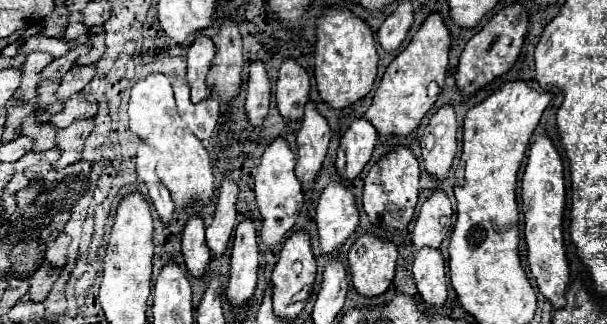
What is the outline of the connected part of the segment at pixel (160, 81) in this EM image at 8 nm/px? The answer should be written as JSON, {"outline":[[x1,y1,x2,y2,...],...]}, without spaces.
{"outline":[[149,74,141,82,137,82,131,90,129,126,137,138,153,146,153,150,157,152,157,176,169,190,175,208,185,208,191,202,209,206,215,192,213,166,203,142,197,136,183,130,171,84,179,84,179,80,173,78,169,82,169,78,163,74]]}

